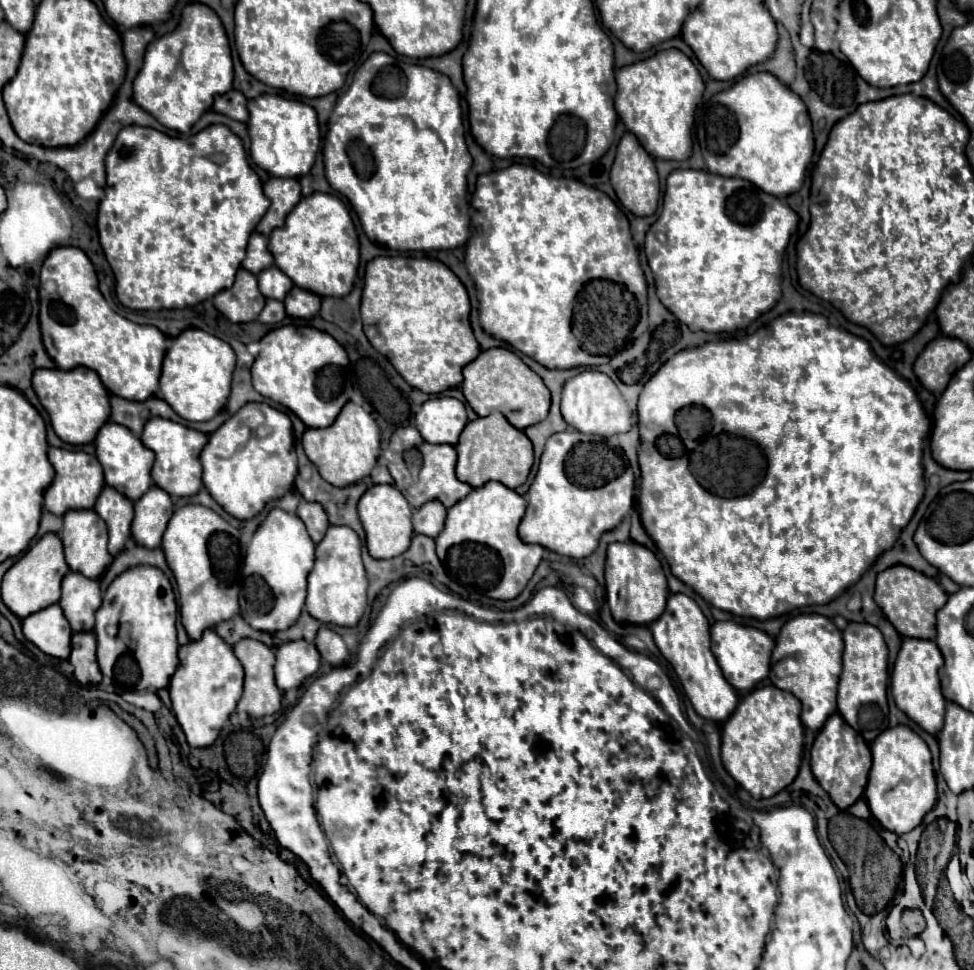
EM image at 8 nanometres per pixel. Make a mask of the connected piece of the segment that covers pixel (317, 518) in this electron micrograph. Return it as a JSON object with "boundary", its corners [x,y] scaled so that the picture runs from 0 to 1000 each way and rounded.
{"boundary":[[[309,515],[309,518],[307,518],[307,524],[305,524],[305,532],[313,538],[319,557],[321,557],[323,561],[330,559],[330,555],[334,553],[334,548],[336,548],[336,544],[338,544],[336,530],[334,530],[332,522],[330,522],[328,518]]]}

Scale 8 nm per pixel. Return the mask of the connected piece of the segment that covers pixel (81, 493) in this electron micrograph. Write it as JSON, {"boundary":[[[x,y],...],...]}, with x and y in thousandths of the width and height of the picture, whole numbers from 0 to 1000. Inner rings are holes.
{"boundary":[[[50,462],[48,466],[50,476],[56,482],[56,493],[46,507],[46,524],[59,532],[65,532],[69,526],[83,526],[95,524],[100,509],[106,505],[106,485],[98,470],[85,464],[65,464],[65,462]]]}

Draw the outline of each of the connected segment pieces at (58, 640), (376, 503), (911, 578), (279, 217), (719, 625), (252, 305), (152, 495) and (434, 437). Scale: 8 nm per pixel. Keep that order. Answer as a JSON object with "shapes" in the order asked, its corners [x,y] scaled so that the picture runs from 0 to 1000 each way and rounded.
{"shapes":[[[[61,623],[48,625],[24,639],[24,654],[42,672],[56,678],[71,678],[73,645]]],[[[385,499],[369,515],[369,534],[377,551],[377,565],[383,575],[395,577],[414,571],[420,565],[424,542],[422,542],[422,524],[416,511],[401,499]]],[[[919,581],[907,590],[900,592],[900,604],[898,604],[898,621],[909,631],[913,641],[921,647],[925,656],[933,658],[960,658],[960,631],[972,621],[972,610],[954,594],[927,584]]],[[[278,184],[270,192],[272,202],[278,206],[278,212],[264,231],[264,239],[276,243],[280,235],[293,229],[293,223],[301,216],[301,212],[309,206],[309,192],[303,184]]],[[[753,639],[734,641],[730,645],[730,670],[742,691],[742,697],[757,711],[771,711],[777,703],[781,703],[790,695],[794,666],[796,660],[783,649],[777,649],[773,645],[763,645]]],[[[247,276],[243,280],[239,297],[227,299],[227,303],[221,303],[219,313],[237,332],[258,332],[270,320],[272,305],[264,297],[264,285]]],[[[155,501],[139,518],[139,534],[134,542],[139,559],[151,565],[161,565],[165,561],[165,553],[171,544],[176,530],[178,530],[176,511],[163,501]]],[[[443,410],[432,416],[426,427],[426,439],[443,458],[469,458],[479,437],[479,425],[469,410]]]]}

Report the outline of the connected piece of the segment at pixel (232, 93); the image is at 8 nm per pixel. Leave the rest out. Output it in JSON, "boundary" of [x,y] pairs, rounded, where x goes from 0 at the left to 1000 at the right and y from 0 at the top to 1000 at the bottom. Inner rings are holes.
{"boundary":[[[235,93],[231,97],[225,97],[219,105],[219,113],[227,115],[239,124],[254,126],[256,115],[254,115],[254,101],[245,93]]]}

